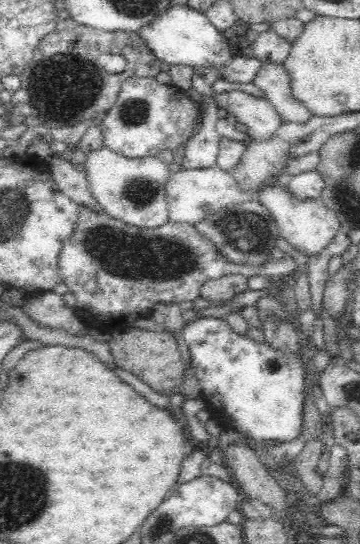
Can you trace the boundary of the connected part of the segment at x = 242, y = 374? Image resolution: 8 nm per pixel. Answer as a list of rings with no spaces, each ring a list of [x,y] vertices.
[[[224,316],[200,317],[187,323],[183,337],[190,353],[189,373],[194,375],[202,388],[201,398],[208,407],[211,417],[217,418],[222,424],[222,432],[226,430],[242,433],[248,439],[258,443],[288,444],[303,433],[304,423],[304,379],[306,371],[298,355],[280,353],[266,342],[257,342],[250,337],[241,336],[228,324]]]

